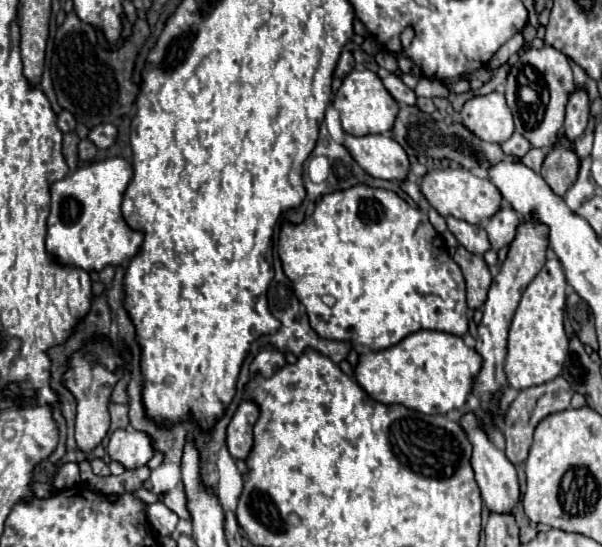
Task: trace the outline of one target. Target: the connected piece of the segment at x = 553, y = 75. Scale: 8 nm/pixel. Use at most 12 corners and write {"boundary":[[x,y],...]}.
{"boundary":[[527,49],[505,83],[515,131],[547,149],[575,89],[567,57]]}

